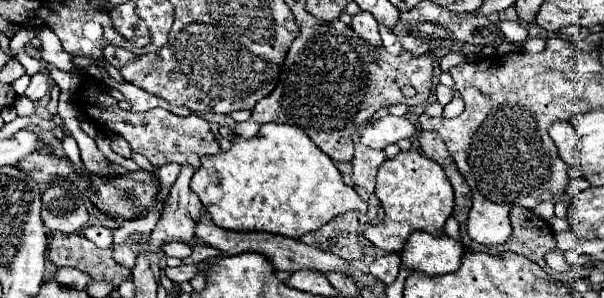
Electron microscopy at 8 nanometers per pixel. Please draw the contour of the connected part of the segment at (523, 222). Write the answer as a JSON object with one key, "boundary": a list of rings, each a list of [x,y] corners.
{"boundary":[[[519,206],[511,208],[509,222],[513,226],[509,240],[499,244],[499,246],[485,246],[485,252],[499,254],[499,252],[505,252],[505,250],[513,250],[521,256],[527,256],[535,264],[545,266],[545,262],[543,262],[545,252],[555,248],[553,232],[547,226],[547,222],[537,218],[531,210],[519,208]]]}

